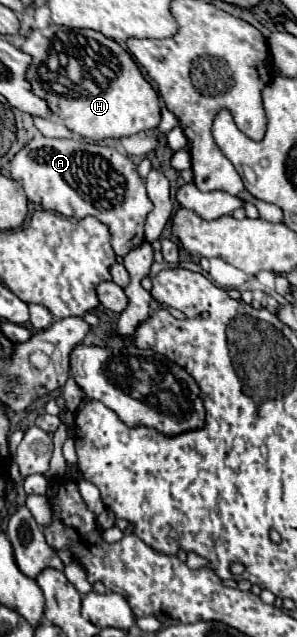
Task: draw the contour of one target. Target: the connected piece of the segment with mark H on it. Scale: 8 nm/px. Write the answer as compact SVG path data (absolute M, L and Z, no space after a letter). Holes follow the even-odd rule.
M53 24L47 30L35 30L35 34L29 34L25 44L21 46L23 52L33 56L33 62L29 66L27 78L33 86L33 92L41 98L47 98L51 110L63 118L69 130L77 132L79 136L85 138L123 138L123 136L133 136L143 130L153 130L159 126L161 114L159 114L159 96L153 90L153 86L145 80L141 74L139 66L135 64L133 56L121 48L115 40L103 36L101 32L95 30L69 30L65 26ZM67 46L77 46L73 52L67 50ZM79 62L81 74L71 72L71 66Z

